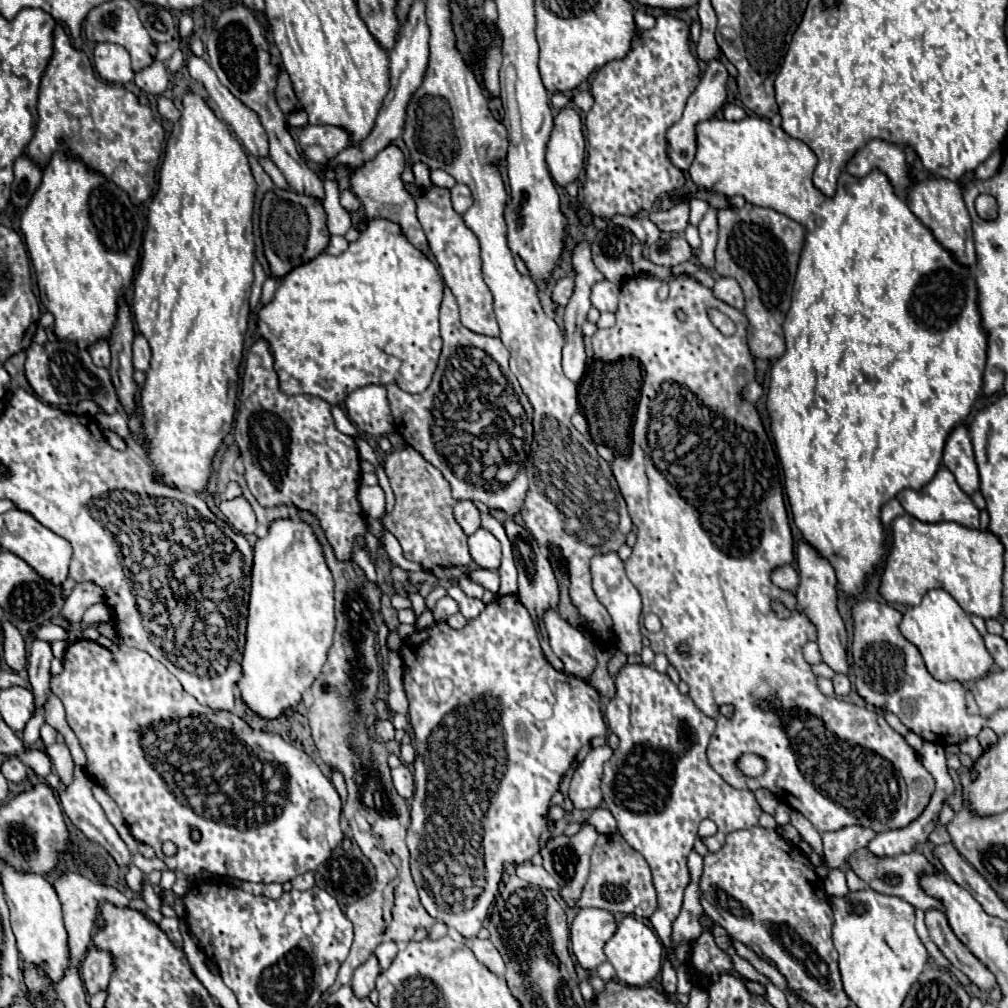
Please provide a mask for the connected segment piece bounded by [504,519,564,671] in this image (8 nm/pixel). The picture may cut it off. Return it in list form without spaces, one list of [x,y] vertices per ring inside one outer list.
[[[508,519],[508,521],[504,523],[504,529],[506,529],[508,539],[512,541],[512,547],[514,547],[514,563],[516,563],[516,569],[518,569],[518,597],[520,597],[522,605],[528,609],[532,621],[536,623],[544,657],[548,659],[548,663],[550,663],[556,671],[562,671],[562,669],[564,669],[564,663],[552,653],[552,649],[550,649],[550,645],[548,645],[548,633],[546,633],[546,627],[544,627],[544,621],[542,621],[544,611],[556,609],[556,607],[558,607],[558,601],[560,601],[560,597],[558,597],[558,583],[556,583],[554,573],[552,573],[550,561],[548,561],[546,555],[540,553],[536,539],[534,539],[522,525],[518,525],[516,521]]]

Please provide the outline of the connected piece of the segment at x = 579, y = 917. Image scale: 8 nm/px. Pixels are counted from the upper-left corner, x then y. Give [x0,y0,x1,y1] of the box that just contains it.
[570,909,616,971]

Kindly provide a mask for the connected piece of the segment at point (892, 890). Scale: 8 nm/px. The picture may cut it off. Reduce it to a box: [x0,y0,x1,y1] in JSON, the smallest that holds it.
[848,849,940,911]

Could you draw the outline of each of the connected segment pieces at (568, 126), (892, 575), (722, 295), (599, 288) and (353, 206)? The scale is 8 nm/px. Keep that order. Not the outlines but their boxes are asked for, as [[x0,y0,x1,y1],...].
[[546,107,584,187],[880,513,1004,619],[712,277,744,311],[590,279,620,313],[340,189,358,211]]

